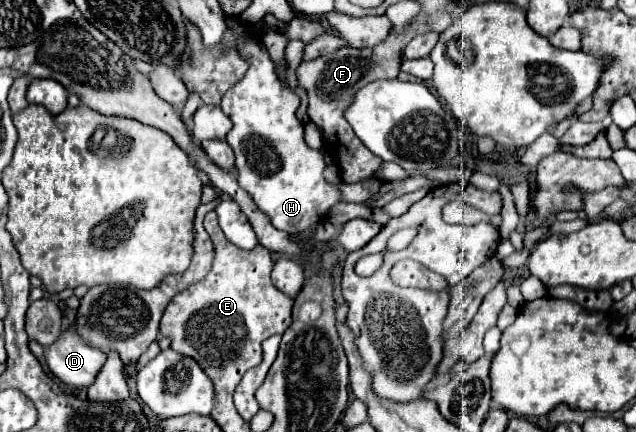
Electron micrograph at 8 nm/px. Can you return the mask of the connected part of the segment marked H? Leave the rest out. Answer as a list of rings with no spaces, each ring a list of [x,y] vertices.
[[[238,35],[236,49],[250,67],[244,79],[226,91],[220,107],[234,123],[226,141],[236,153],[238,183],[250,193],[258,209],[270,217],[276,229],[290,235],[310,233],[342,201],[340,187],[324,179],[324,153],[304,143],[304,125],[294,115],[300,97],[280,83],[266,47],[254,43],[250,37]]]

